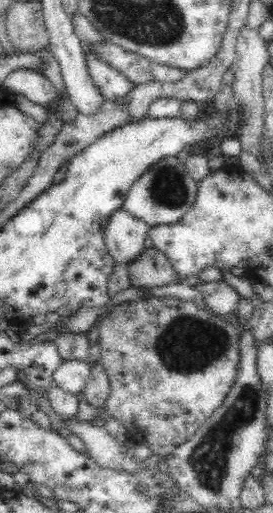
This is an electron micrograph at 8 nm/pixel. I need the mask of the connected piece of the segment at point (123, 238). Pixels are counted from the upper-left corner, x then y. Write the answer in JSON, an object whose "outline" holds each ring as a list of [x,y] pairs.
{"outline":[[[119,206],[111,214],[104,233],[109,256],[117,264],[131,264],[147,248],[150,226]]]}

